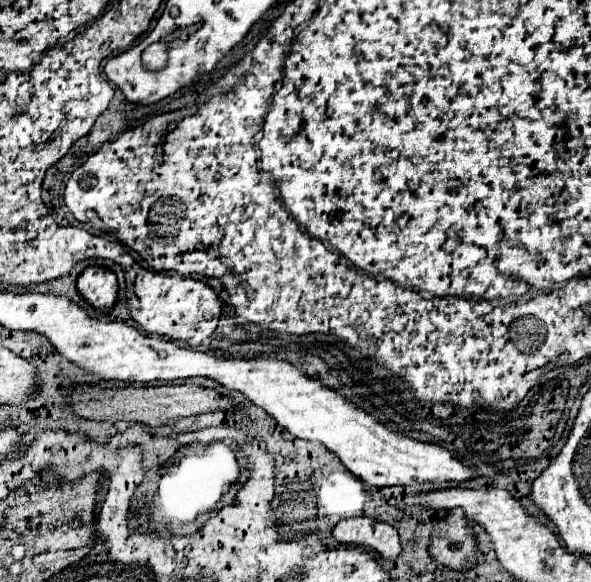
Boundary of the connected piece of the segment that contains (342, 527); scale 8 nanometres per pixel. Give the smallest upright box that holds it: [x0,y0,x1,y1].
[333,517,401,561]

